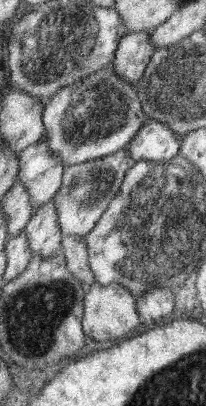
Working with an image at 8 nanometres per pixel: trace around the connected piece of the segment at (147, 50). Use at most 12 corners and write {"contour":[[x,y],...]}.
{"contour":[[151,31],[127,33],[112,63],[138,84],[156,51]]}

